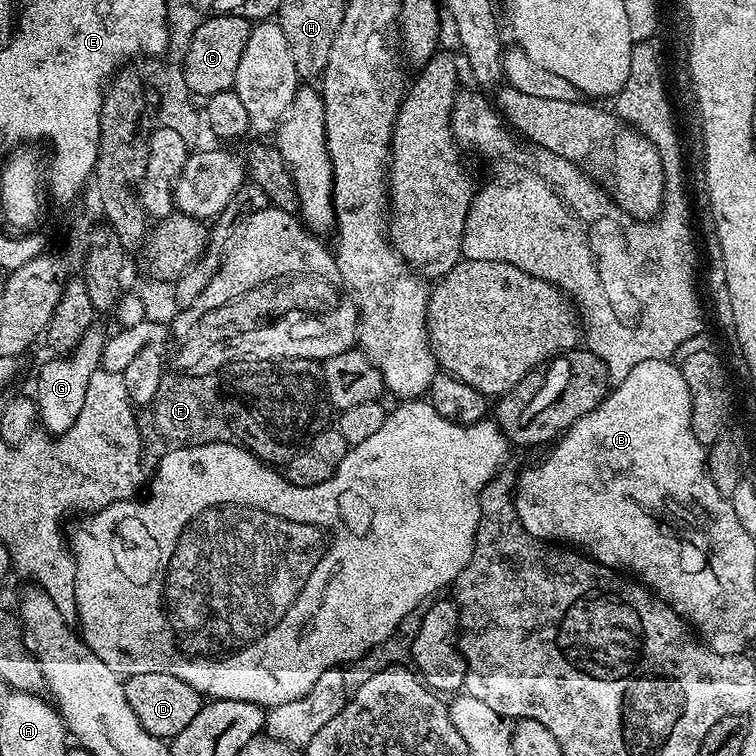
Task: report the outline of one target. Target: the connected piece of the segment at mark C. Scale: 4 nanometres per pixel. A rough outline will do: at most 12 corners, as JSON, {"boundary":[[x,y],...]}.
{"boundary":[[204,18],[184,49],[193,97],[229,91],[252,24]]}

